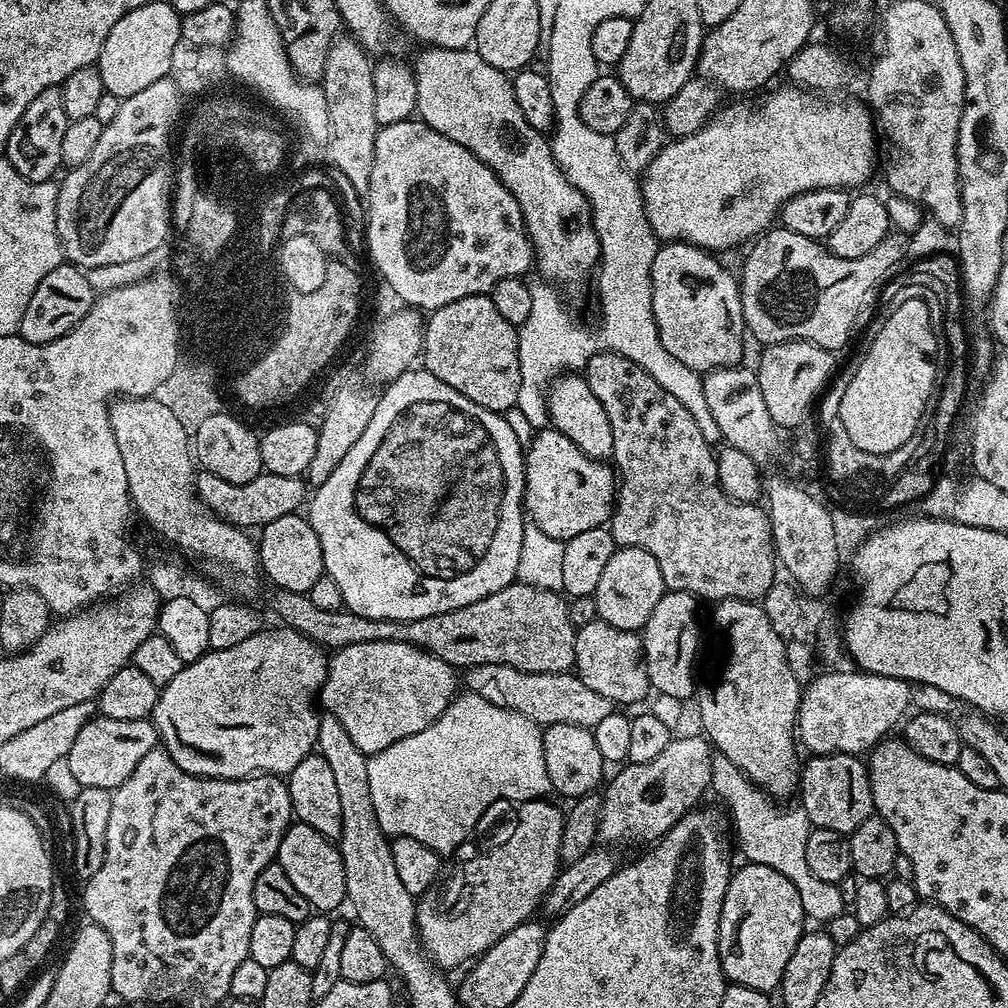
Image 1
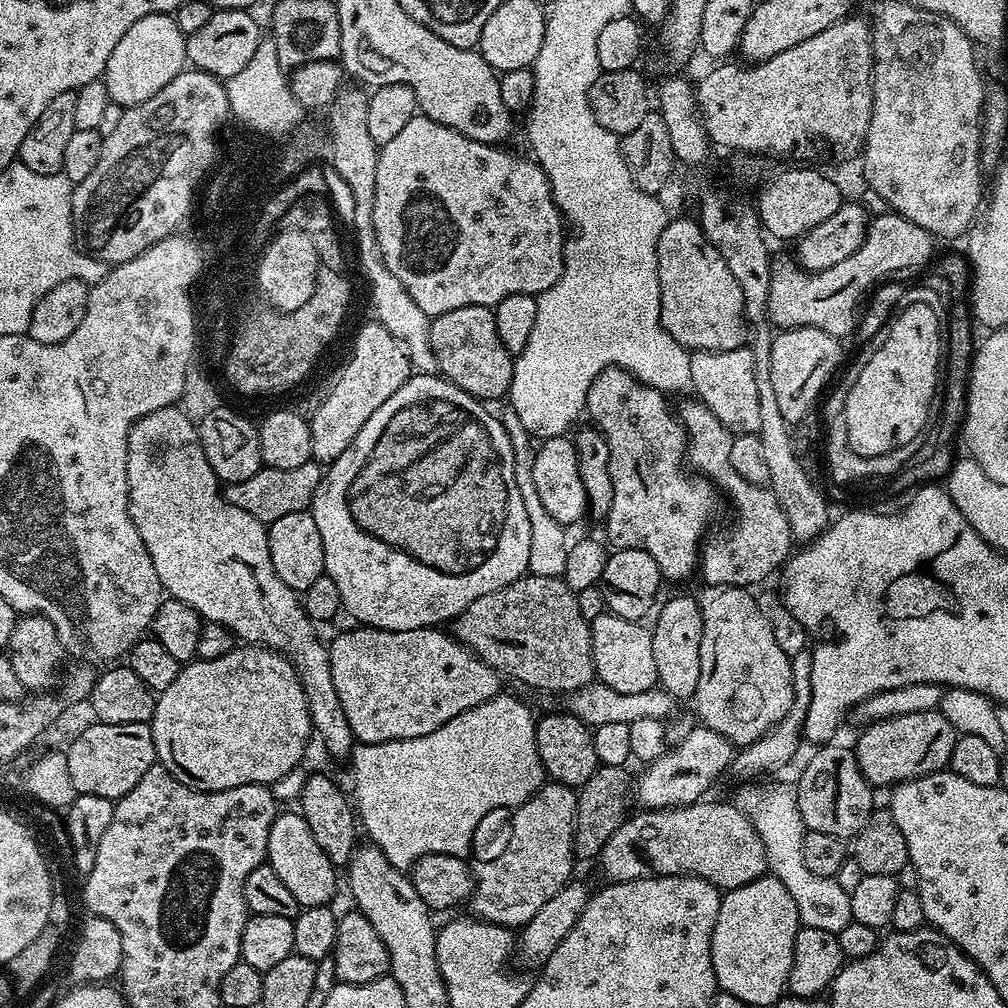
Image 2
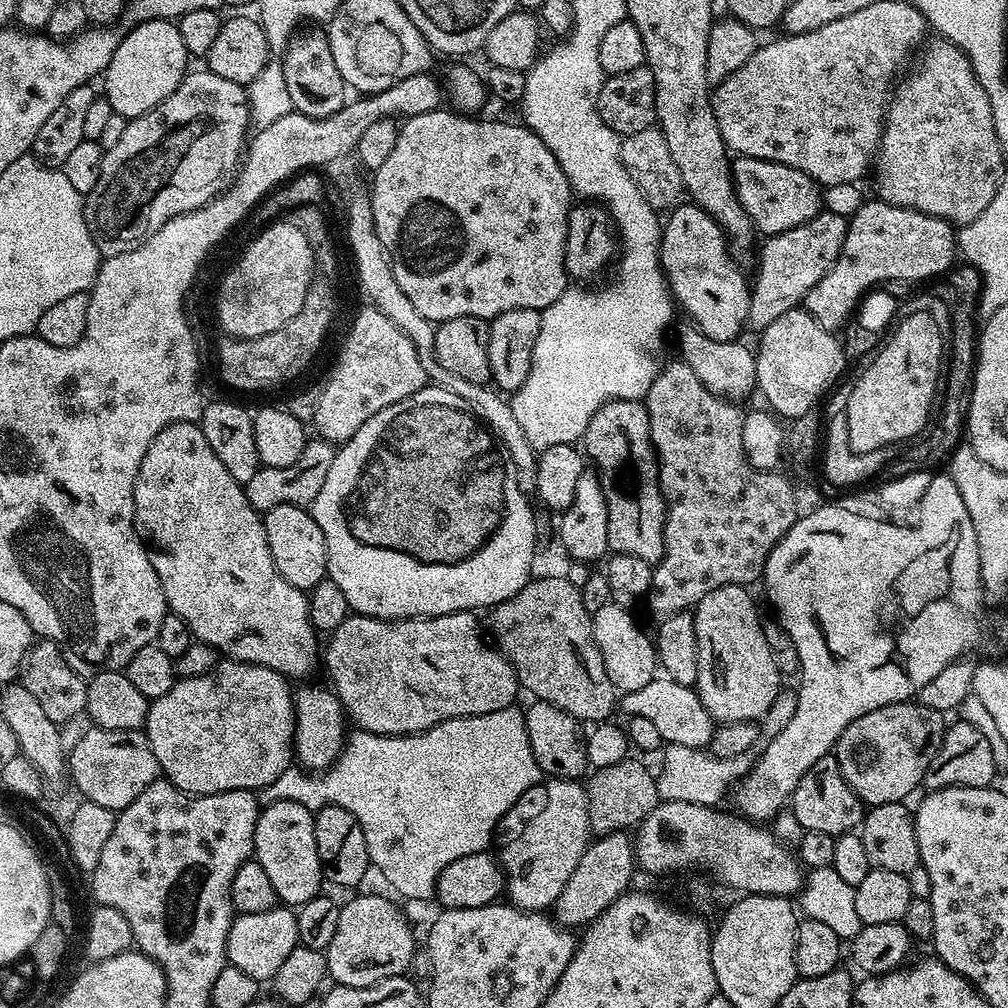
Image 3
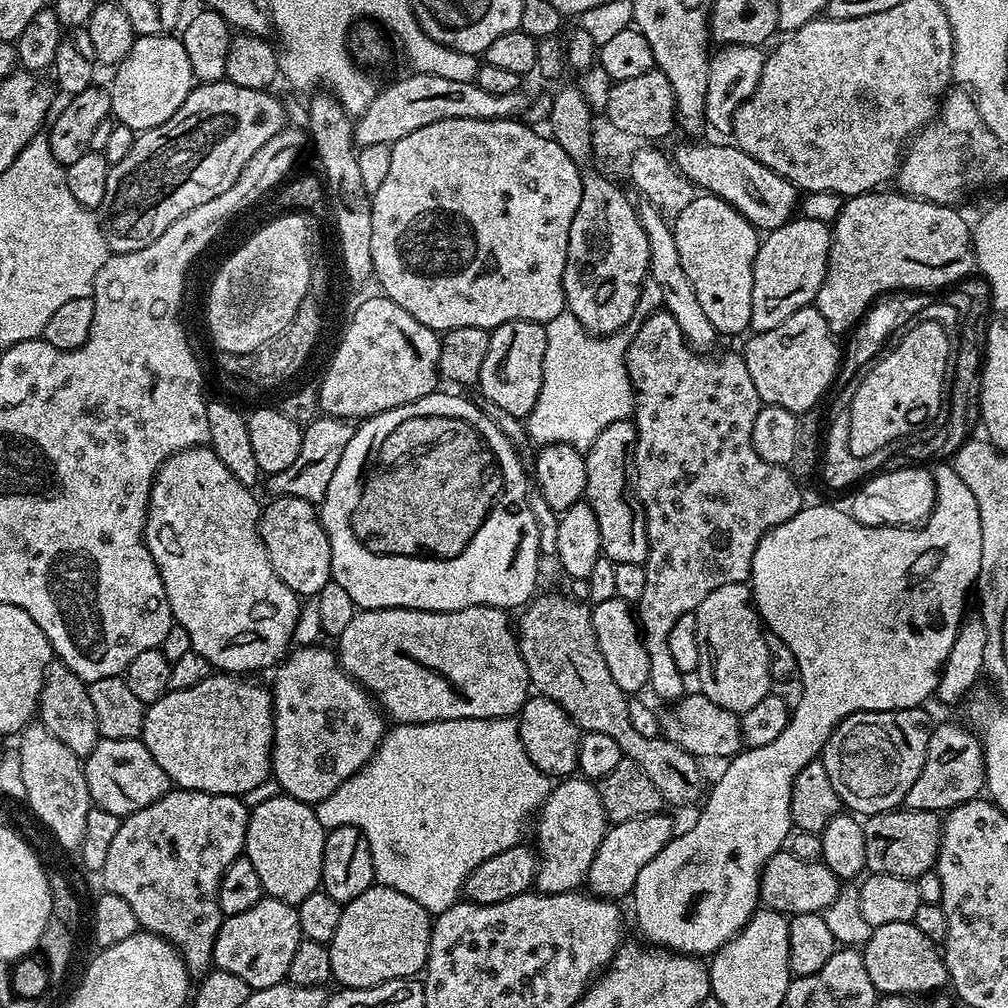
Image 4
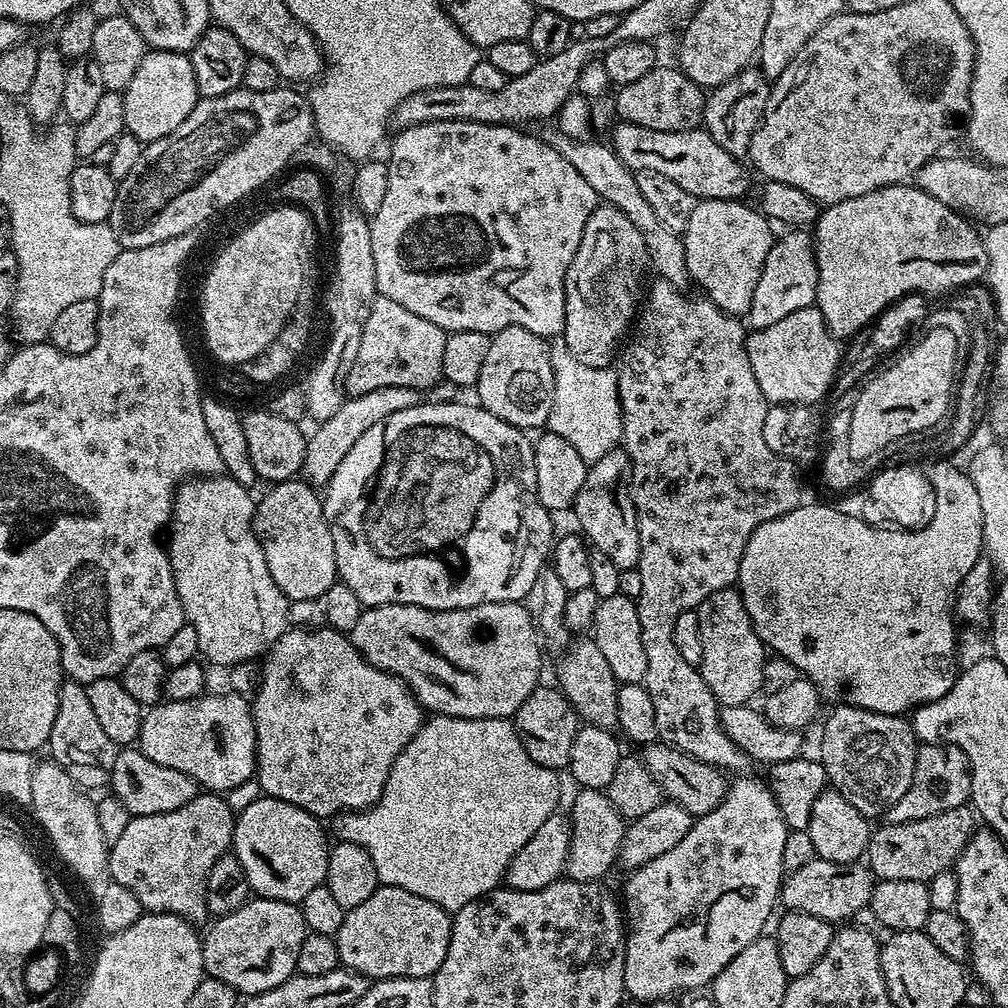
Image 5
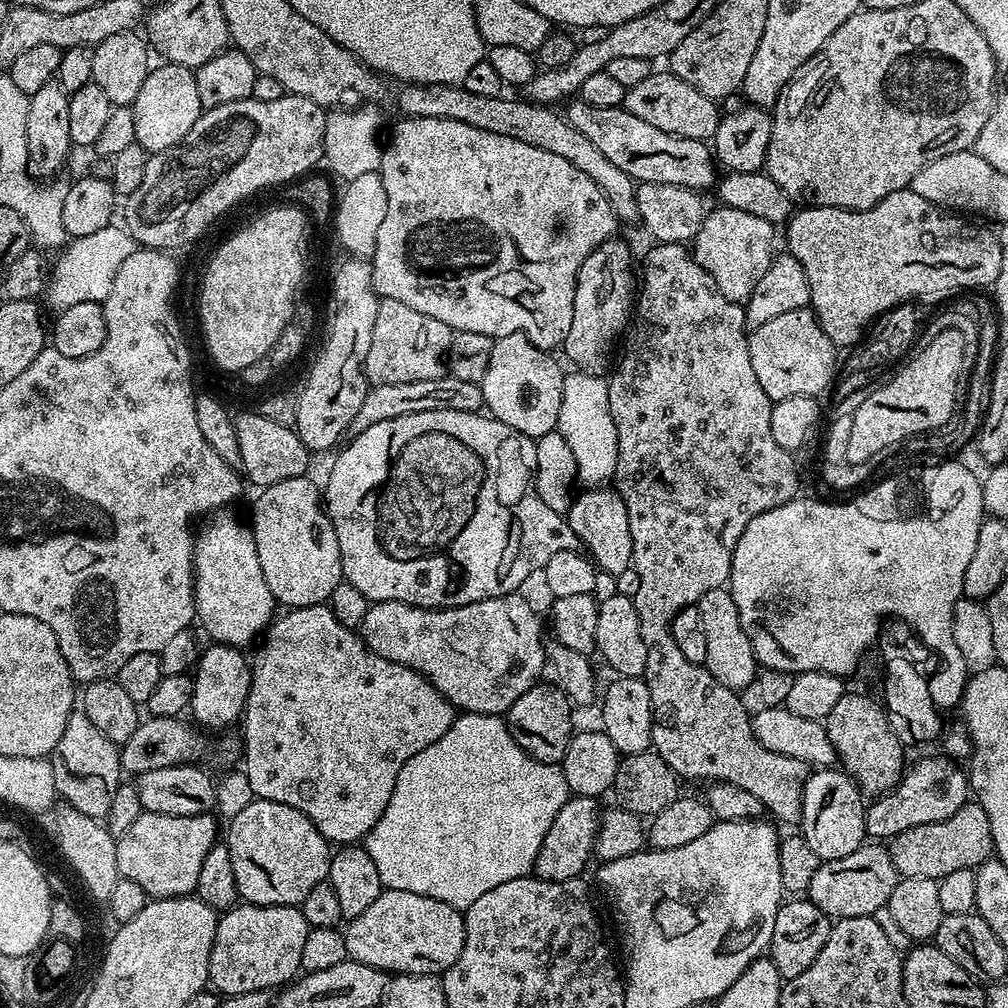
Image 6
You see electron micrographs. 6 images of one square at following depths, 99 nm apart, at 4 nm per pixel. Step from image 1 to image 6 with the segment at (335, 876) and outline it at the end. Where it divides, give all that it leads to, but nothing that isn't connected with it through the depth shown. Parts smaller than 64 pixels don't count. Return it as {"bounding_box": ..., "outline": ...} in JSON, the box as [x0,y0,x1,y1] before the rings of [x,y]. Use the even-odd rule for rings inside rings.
{"bounding_box":[226,799,333,906],"outline":[[[249,799],[246,810],[227,821],[226,843],[230,850],[230,862],[234,865],[234,882],[238,886],[238,897],[250,904],[291,904],[299,906],[314,890],[314,886],[325,883],[330,870],[333,849],[330,842],[314,826],[306,814],[294,806],[282,802]]]}

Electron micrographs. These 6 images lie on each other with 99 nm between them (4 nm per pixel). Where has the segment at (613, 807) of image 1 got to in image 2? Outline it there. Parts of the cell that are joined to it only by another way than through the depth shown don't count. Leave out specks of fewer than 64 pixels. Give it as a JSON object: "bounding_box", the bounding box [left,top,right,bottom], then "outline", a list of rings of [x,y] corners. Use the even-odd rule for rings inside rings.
{"bounding_box":[634,726,734,810],"outline":[[[693,726],[686,738],[669,747],[654,763],[643,769],[641,776],[634,780],[634,800],[644,810],[654,808],[681,808],[684,804],[694,804],[705,795],[704,792],[720,772],[727,773],[733,760],[734,745],[722,734],[703,726]]]}

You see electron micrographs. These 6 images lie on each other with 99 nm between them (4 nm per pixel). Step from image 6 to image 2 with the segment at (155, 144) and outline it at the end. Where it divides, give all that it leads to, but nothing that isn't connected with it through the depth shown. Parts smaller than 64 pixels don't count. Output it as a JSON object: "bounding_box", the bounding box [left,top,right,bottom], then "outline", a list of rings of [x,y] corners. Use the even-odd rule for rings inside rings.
{"bounding_box":[102,12,186,108],"outline":[[[159,12],[138,18],[138,22],[122,34],[118,46],[114,46],[114,54],[110,54],[110,62],[106,62],[102,79],[111,103],[133,108],[135,104],[146,102],[146,98],[154,98],[166,82],[174,82],[177,74],[186,68],[185,39],[185,32],[176,25],[171,15]]]}

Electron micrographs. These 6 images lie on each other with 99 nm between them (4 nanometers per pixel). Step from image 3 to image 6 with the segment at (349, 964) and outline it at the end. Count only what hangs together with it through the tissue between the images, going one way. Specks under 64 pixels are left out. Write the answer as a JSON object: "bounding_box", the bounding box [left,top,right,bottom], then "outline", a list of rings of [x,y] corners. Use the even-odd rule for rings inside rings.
{"bounding_box":[343,888,466,976],"outline":[[[384,888],[372,905],[358,914],[358,918],[347,921],[343,934],[349,960],[357,960],[389,974],[406,976],[440,976],[454,966],[454,962],[458,962],[458,954],[462,954],[462,946],[466,942],[461,909],[446,906],[446,902],[438,902],[438,898],[426,898],[422,894],[410,894],[410,890],[393,888]]]}

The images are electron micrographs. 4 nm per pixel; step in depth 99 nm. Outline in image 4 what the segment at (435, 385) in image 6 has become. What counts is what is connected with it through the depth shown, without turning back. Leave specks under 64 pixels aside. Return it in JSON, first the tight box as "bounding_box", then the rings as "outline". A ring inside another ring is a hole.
{"bounding_box":[267,414,353,505],"outline":[[[320,414],[309,421],[303,429],[302,450],[298,458],[294,458],[294,463],[286,466],[286,470],[271,473],[267,477],[271,495],[302,498],[311,504],[319,505],[326,494],[326,486],[330,486],[330,478],[334,478],[334,470],[338,470],[342,450],[346,450],[346,442],[350,442],[353,431],[353,421],[339,420],[333,416]]]}

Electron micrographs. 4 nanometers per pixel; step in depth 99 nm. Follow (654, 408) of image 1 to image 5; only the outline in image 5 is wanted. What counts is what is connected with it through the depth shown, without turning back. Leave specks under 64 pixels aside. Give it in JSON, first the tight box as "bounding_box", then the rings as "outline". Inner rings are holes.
{"bounding_box":[574,446,640,570],"outline":[[[617,446],[602,454],[588,465],[586,482],[578,490],[574,505],[579,531],[586,537],[592,548],[602,550],[608,563],[621,570],[635,568],[640,562],[640,539],[638,538],[638,518],[632,494],[628,491],[628,458],[623,447]]]}

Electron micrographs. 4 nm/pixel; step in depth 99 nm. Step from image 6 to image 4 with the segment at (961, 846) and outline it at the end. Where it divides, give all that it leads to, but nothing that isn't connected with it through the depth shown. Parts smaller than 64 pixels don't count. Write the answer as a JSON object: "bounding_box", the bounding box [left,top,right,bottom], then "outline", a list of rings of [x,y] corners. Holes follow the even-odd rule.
{"bounding_box":[863,808,942,880],"outline":[[[910,808],[883,812],[863,821],[866,834],[866,862],[869,873],[894,874],[898,878],[914,880],[933,871],[936,855],[940,853],[942,820],[935,812],[913,812]]]}

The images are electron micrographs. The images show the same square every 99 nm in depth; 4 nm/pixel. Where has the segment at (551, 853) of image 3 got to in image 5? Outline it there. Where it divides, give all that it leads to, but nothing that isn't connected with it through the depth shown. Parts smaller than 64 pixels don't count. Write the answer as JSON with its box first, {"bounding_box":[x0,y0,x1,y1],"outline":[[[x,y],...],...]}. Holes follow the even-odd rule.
{"bounding_box":[564,788,626,882],"outline":[[[580,788],[572,800],[570,811],[570,854],[566,858],[564,871],[567,879],[578,882],[603,881],[604,875],[617,863],[626,821],[614,810],[607,791],[599,788]]]}

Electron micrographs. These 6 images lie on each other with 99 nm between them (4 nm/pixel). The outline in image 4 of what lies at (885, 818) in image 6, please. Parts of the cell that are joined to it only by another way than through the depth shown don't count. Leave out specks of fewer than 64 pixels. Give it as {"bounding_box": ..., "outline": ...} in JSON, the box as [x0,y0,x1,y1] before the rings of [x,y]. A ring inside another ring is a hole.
{"bounding_box":[903,724,985,814],"outline":[[[940,724],[929,731],[922,774],[918,774],[918,782],[910,786],[910,794],[906,794],[903,807],[913,812],[944,814],[950,808],[977,799],[985,791],[984,747],[980,744],[979,735],[968,728],[960,724]]]}

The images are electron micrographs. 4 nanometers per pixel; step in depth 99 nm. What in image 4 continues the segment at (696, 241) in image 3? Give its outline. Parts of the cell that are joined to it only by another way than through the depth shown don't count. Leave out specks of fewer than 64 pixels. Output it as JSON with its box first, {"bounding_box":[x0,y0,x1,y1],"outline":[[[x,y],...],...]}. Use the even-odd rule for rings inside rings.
{"bounding_box":[671,194,761,337],"outline":[[[697,194],[694,202],[682,210],[671,221],[674,242],[678,245],[678,258],[682,258],[682,270],[686,270],[686,278],[690,278],[690,286],[694,286],[694,294],[698,294],[698,303],[702,306],[706,318],[716,328],[721,337],[736,336],[739,332],[747,333],[752,326],[750,306],[754,298],[754,270],[752,263],[756,251],[760,248],[761,233],[741,212],[734,210],[722,198],[711,194]]]}

